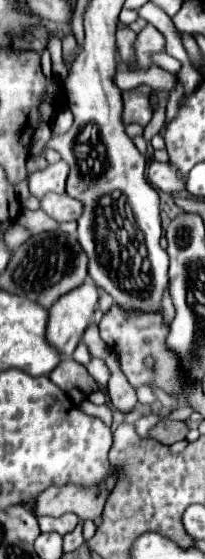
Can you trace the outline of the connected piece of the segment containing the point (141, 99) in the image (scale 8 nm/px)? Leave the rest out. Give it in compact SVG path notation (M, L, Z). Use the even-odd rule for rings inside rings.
M141 85L133 91L123 91L123 101L125 101L125 109L123 109L123 123L139 123L141 127L145 127L151 119L151 107L149 107L149 91L151 87Z

